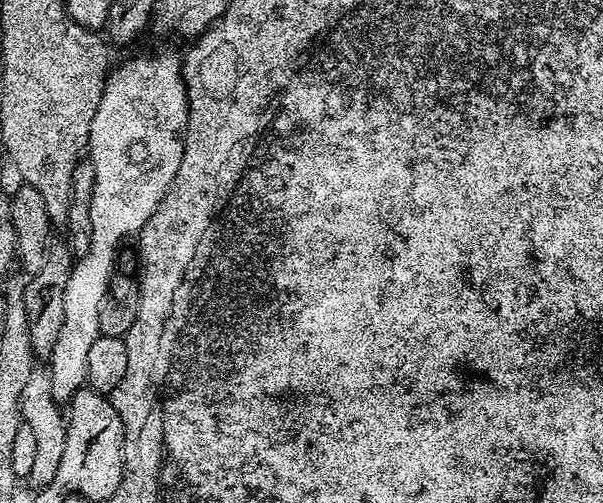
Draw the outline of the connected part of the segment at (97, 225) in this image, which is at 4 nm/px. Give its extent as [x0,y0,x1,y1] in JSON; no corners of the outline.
[48,53,190,403]

